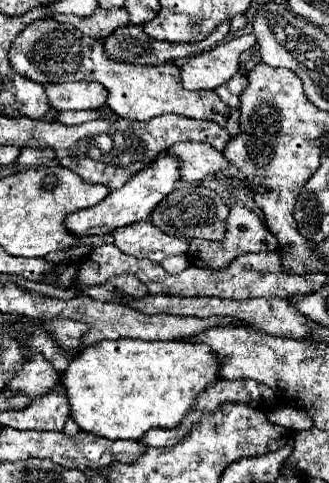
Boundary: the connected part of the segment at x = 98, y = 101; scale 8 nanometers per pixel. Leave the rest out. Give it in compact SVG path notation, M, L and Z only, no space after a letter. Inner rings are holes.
M66 82L44 86L48 102L56 110L94 110L106 104L106 90L98 82Z

